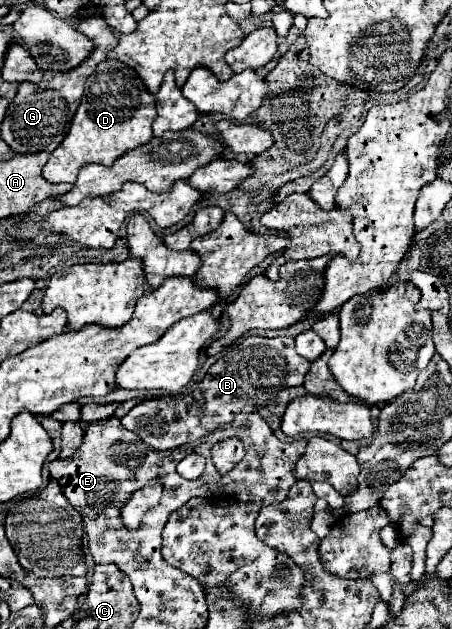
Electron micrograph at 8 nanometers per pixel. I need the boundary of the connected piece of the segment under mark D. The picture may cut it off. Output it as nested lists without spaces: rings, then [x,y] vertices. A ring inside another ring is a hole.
[[[104,59],[88,77],[84,99],[74,115],[72,127],[60,147],[50,153],[42,169],[44,179],[50,183],[76,183],[80,167],[88,163],[112,165],[122,153],[148,143],[152,139],[152,121],[156,117],[154,95],[146,89],[140,75],[122,61]]]

